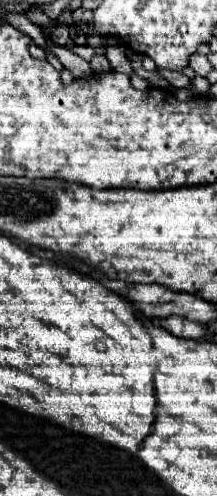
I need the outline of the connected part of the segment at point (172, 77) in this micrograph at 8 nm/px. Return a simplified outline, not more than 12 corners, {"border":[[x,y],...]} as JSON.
{"border":[[179,72],[159,74],[175,88],[191,88],[191,80]]}

